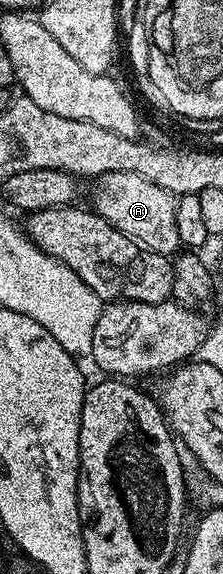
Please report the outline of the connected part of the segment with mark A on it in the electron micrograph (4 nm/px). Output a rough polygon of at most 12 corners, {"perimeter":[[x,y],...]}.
{"perimeter":[[103,173],[94,212],[161,257],[180,249],[176,197],[140,173]]}

